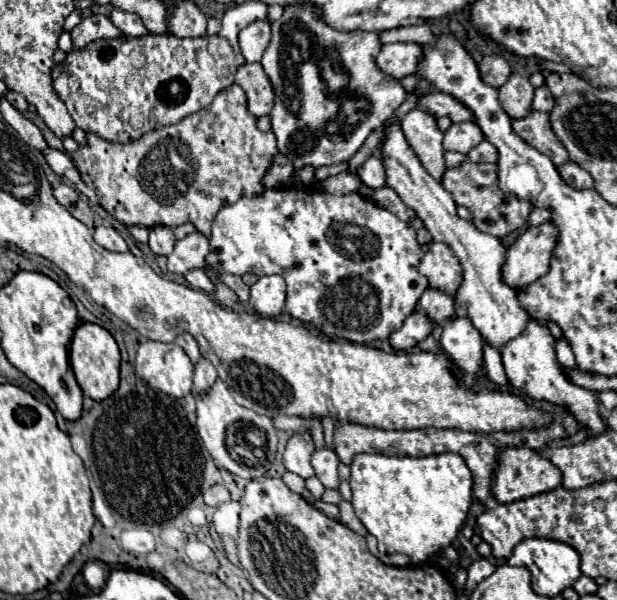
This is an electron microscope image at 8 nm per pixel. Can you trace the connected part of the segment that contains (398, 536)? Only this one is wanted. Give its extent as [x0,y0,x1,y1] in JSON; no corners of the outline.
[349,453,473,565]

